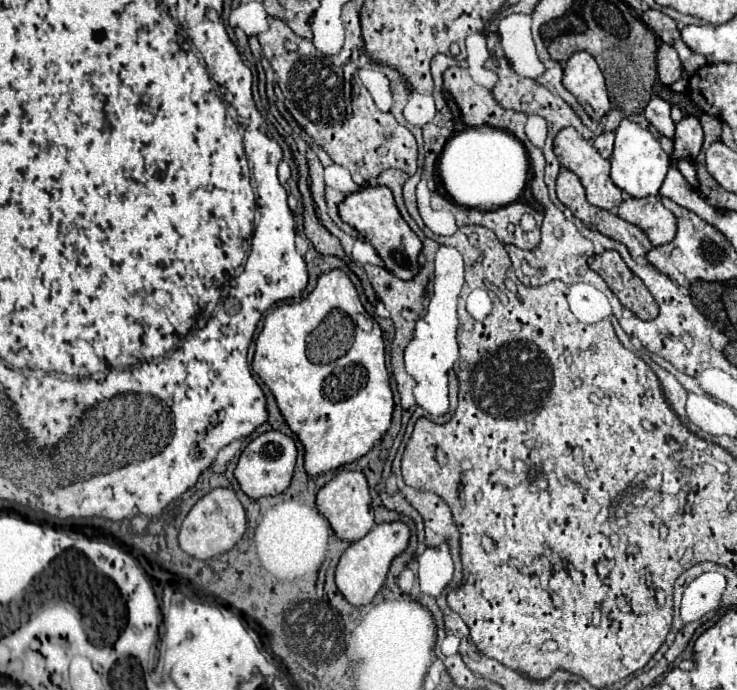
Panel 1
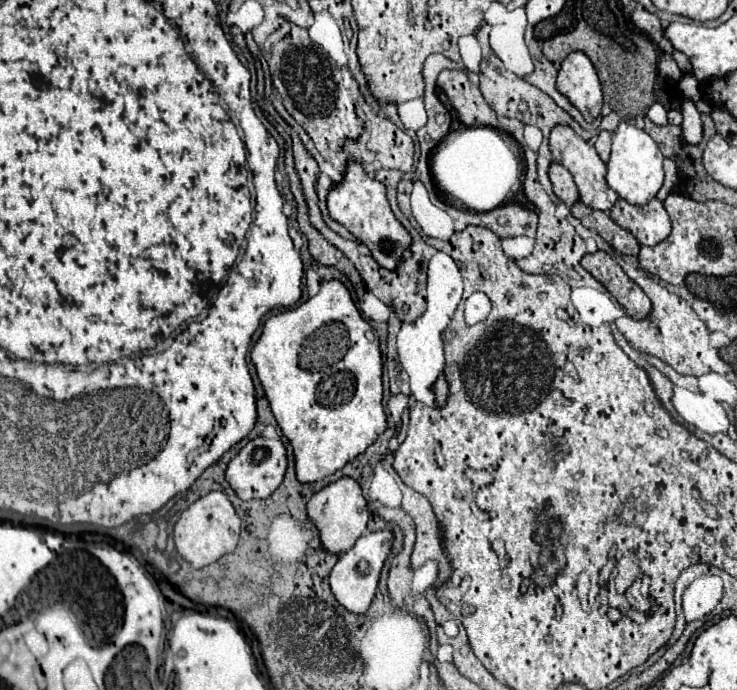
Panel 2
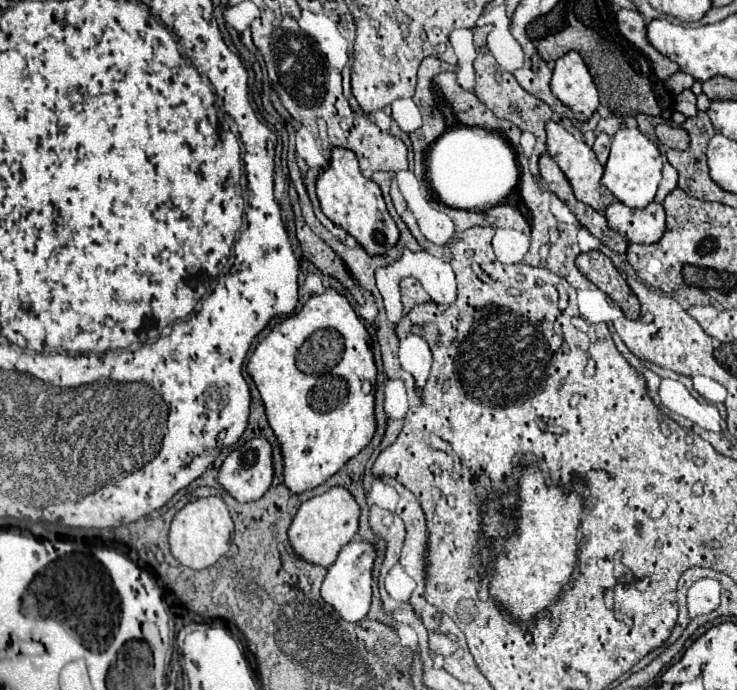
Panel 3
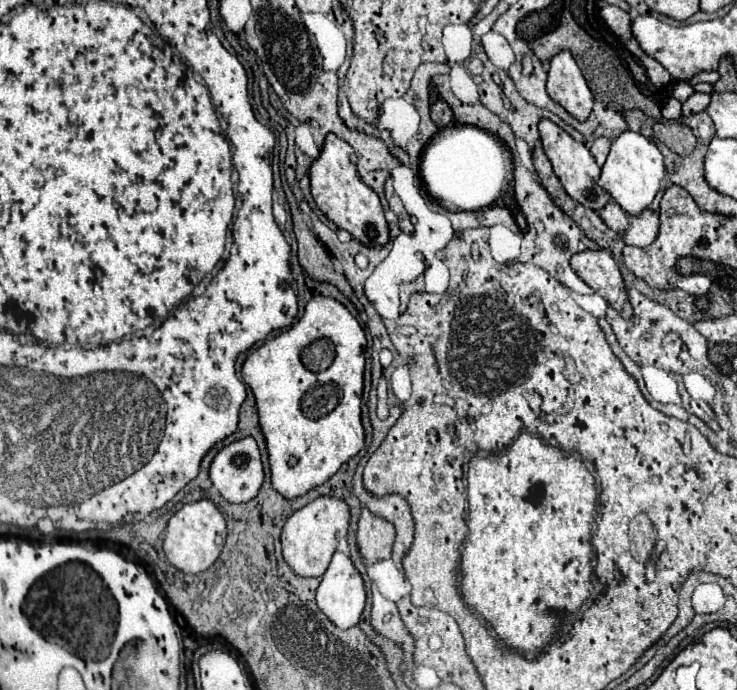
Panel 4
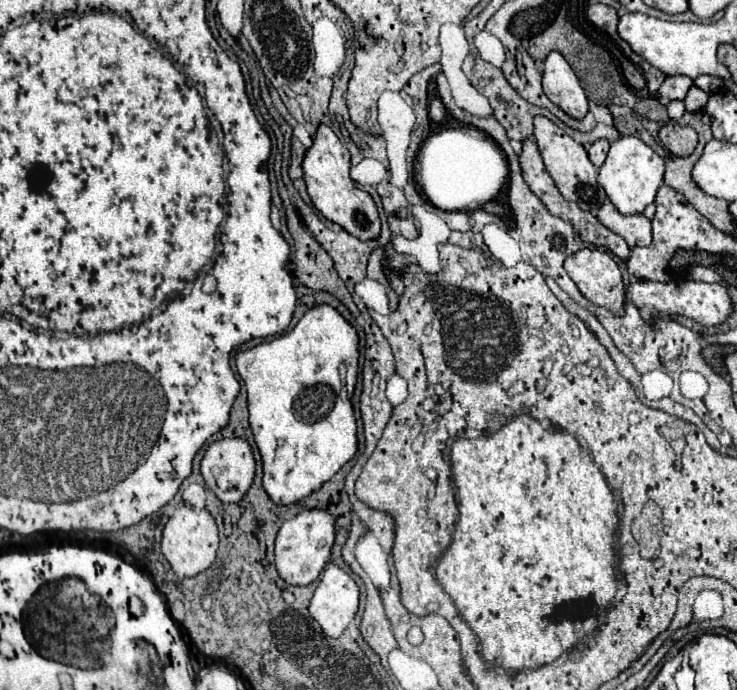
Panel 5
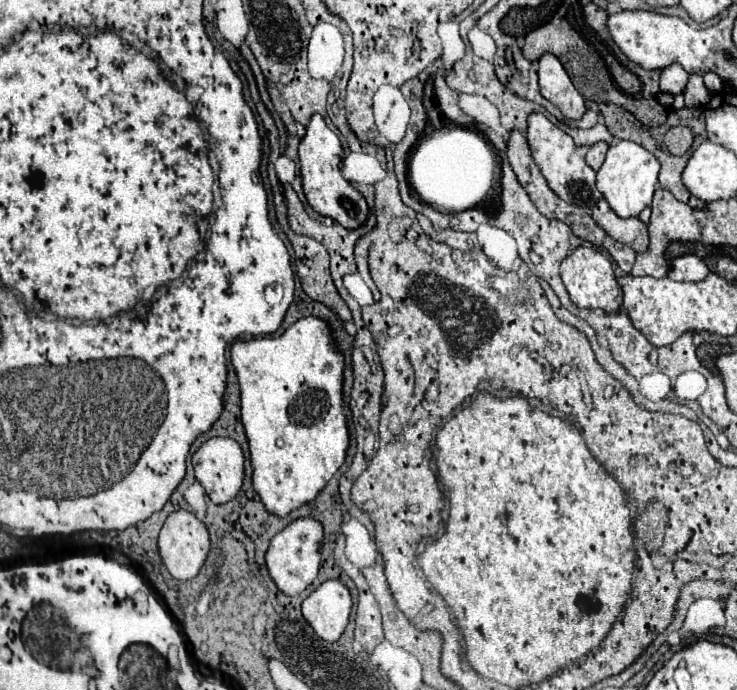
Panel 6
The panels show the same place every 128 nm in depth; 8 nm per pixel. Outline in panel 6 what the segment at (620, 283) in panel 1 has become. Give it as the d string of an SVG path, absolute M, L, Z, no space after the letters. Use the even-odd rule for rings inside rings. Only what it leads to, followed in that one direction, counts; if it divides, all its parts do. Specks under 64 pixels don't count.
M588 246L588 248L576 248L560 266L562 282L566 290L570 292L572 302L578 308L602 308L604 312L618 312L622 308L622 292L614 276L614 268L608 256L604 256L598 248Z

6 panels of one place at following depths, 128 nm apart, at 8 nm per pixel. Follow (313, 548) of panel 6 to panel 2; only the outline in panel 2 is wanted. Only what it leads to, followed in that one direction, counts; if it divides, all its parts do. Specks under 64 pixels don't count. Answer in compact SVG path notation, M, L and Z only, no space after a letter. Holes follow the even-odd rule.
M344 476L344 478L336 480L336 482L328 484L326 488L322 488L320 492L316 492L310 498L308 516L310 516L310 520L316 524L316 528L320 532L322 546L332 554L340 554L340 552L346 552L348 548L352 548L352 544L366 532L370 512L368 512L366 500L362 496L360 484L354 478Z

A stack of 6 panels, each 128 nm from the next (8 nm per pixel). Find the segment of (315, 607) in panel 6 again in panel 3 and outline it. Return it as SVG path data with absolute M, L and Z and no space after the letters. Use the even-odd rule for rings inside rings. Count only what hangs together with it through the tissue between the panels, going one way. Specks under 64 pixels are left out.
M352 540L348 542L336 562L328 568L328 574L322 582L322 598L332 604L340 616L348 622L358 622L362 618L366 618L368 610L370 610L370 602L372 602L372 568L374 568L374 560L376 560L376 548L370 542L364 540Z

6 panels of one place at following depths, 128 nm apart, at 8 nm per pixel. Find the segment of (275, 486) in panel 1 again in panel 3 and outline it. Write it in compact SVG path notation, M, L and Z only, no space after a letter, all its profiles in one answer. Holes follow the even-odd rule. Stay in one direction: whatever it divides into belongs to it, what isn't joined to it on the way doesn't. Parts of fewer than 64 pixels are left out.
M252 438L250 442L242 444L234 452L228 454L224 460L220 472L218 472L218 482L228 490L230 496L234 496L238 502L252 502L260 500L266 490L270 488L274 480L274 460L272 460L272 444L266 438Z

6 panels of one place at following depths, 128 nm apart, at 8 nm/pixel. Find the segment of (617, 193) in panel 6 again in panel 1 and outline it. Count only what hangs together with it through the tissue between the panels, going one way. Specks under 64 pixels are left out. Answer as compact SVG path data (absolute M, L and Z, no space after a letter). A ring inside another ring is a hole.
M622 120L616 130L616 142L614 142L614 154L610 158L612 182L626 192L632 198L644 198L644 196L656 196L660 192L660 186L664 182L664 176L668 172L668 154L662 150L658 138L646 128L642 128L636 122Z

